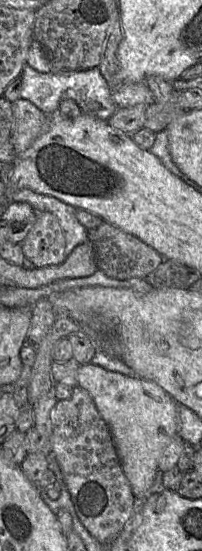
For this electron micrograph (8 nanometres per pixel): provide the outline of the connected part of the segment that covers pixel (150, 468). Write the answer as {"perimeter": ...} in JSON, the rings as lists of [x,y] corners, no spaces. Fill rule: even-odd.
{"perimeter":[[[91,363],[79,366],[77,379],[77,386],[90,394],[110,430],[134,496],[144,496],[154,483],[163,451],[178,435],[178,403],[154,381],[125,376]]]}

